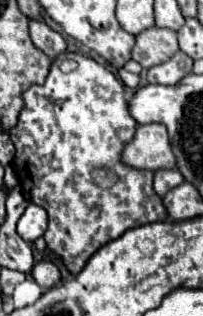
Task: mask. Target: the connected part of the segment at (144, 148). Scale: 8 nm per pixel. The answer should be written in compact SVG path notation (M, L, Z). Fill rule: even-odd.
M150 123L138 125L134 139L124 147L122 161L134 169L174 169L176 159L170 149L168 133L164 125Z

